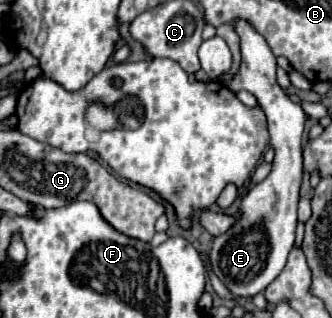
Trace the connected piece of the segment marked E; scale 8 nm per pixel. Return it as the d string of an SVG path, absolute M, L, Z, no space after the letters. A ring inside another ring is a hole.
M234 21L232 25L242 41L242 65L230 83L230 91L236 93L246 89L262 105L268 119L270 145L274 147L274 161L268 177L242 197L234 225L226 233L212 239L208 257L214 273L234 295L254 297L280 275L294 245L296 207L302 185L302 131L306 113L300 105L292 103L286 91L276 83L276 57L272 55L264 37L258 35L246 21Z

